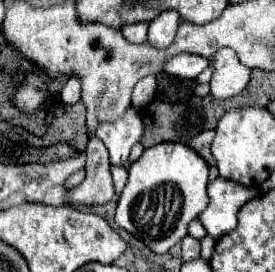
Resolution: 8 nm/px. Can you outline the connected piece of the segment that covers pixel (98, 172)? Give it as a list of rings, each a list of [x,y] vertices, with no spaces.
[[[90,138],[86,148],[86,178],[80,186],[66,190],[64,204],[70,206],[94,206],[106,204],[114,196],[114,184],[110,174],[108,150],[98,138]]]

